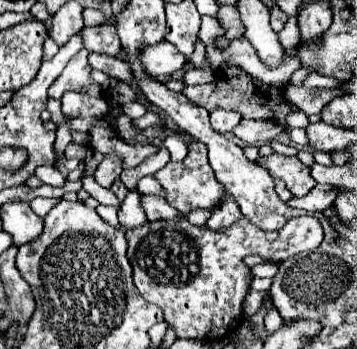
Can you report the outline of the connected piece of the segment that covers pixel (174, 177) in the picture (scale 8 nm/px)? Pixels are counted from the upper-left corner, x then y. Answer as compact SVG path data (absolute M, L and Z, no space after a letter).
M191 141L187 147L189 147L189 153L187 153L187 157L183 161L179 161L179 163L167 163L153 177L165 187L165 191L167 191L165 199L167 199L167 203L171 203L181 213L189 213L189 211L195 211L195 209L213 211L215 203L219 203L219 199L223 199L223 195L229 195L229 193L215 179L215 173L211 171L205 143Z

